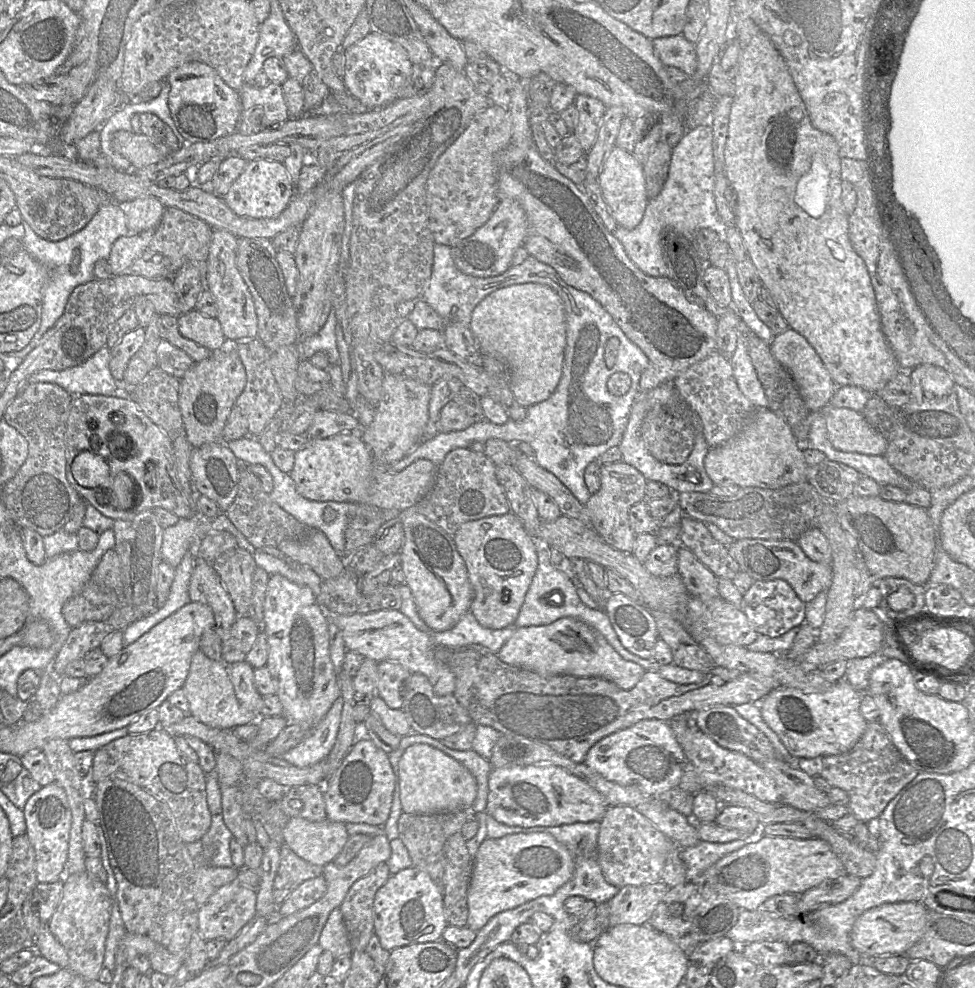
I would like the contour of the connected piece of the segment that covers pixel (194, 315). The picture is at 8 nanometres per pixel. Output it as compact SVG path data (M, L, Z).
M194 309L178 317L181 335L207 348L211 352L221 351L229 345L220 322Z

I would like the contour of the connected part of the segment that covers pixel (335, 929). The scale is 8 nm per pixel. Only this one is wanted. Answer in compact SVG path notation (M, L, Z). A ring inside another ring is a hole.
M335 908L322 929L318 944L335 959L352 954L347 930L344 925L340 908Z

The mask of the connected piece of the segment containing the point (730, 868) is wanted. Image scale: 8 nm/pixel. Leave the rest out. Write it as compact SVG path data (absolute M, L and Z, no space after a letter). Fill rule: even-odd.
M763 836L758 842L749 843L724 856L702 875L700 884L709 884L719 894L742 909L754 911L768 898L780 894L802 895L826 880L848 875L831 846L820 838L799 839L778 836Z

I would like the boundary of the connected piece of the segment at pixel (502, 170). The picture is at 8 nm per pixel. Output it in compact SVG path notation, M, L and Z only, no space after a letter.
M534 141L533 146L529 148L520 148L510 143L500 152L497 158L497 168L499 200L505 198L512 199L517 202L525 212L528 227L523 246L528 251L529 255L553 267L565 283L578 290L588 293L592 298L599 302L602 307L611 315L613 320L620 327L626 337L634 344L636 344L649 359L649 365L642 373L640 378L639 392L646 392L658 387L664 382L673 381L673 379L681 372L685 371L693 364L705 359L710 354L717 351L716 329L718 318L698 303L690 300L683 292L683 290L675 285L668 277L653 277L642 272L627 256L624 247L619 242L619 240L605 227L604 223L597 215L583 189L567 177L563 176L556 169L553 163L542 159L536 147L534 146Z

